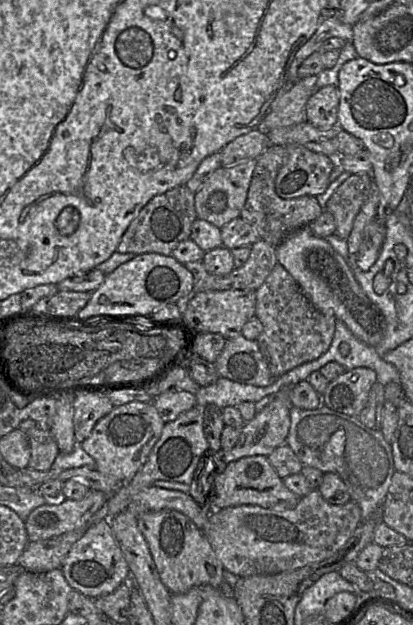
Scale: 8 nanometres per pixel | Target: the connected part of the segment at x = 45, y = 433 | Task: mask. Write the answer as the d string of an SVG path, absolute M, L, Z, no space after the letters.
M39 426L26 432L31 457L28 468L37 471L48 471L60 453L57 442L49 429Z

